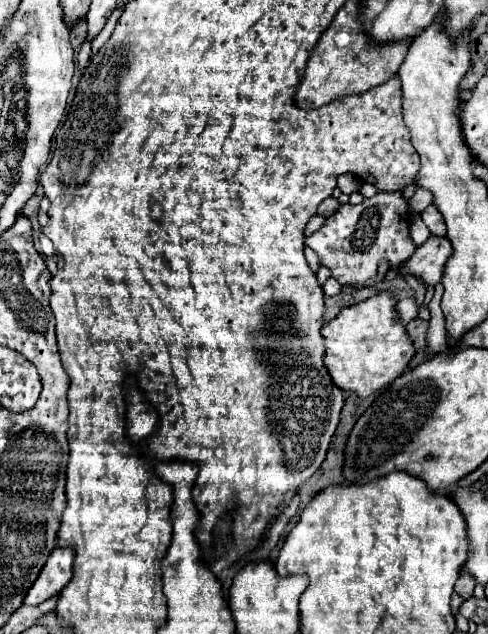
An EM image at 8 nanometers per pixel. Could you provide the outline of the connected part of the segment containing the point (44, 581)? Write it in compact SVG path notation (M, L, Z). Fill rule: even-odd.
M56 548L42 568L38 580L32 584L32 588L24 596L24 604L38 606L44 600L58 596L60 590L70 582L72 578L72 562L74 554L70 548Z

